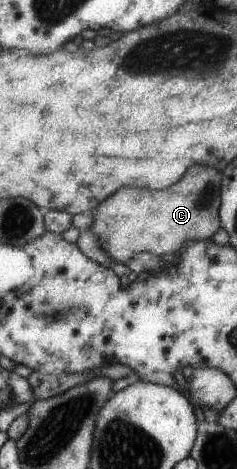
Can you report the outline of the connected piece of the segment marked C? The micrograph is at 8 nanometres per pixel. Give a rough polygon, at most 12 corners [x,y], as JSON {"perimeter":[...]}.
{"perimeter":[[217,169],[121,187],[87,231],[112,260],[176,253],[220,228]]}

